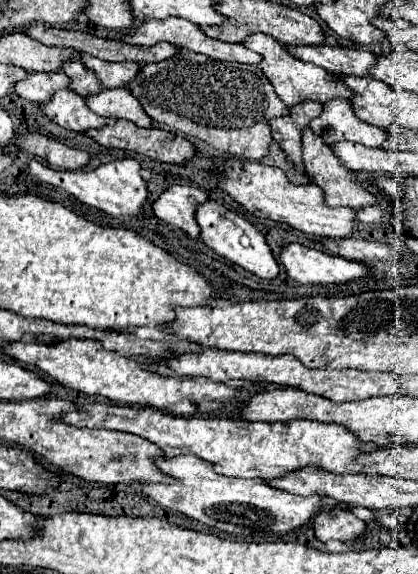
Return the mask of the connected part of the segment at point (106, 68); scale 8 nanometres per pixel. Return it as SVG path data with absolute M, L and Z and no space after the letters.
M82 55L82 63L92 69L100 81L104 83L104 87L126 87L134 75L138 75L140 65L136 63L110 63L110 61L102 61L98 57L92 55Z

